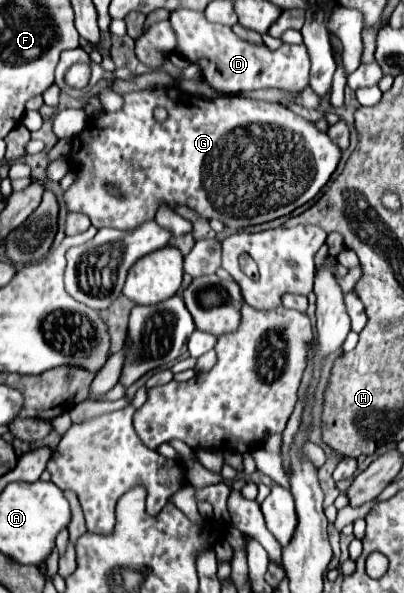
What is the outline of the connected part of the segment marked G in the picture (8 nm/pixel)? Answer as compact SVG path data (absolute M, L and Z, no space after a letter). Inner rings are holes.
M156 88L156 90L142 90L142 92L132 92L132 94L126 94L124 96L124 108L120 112L102 112L100 116L92 118L92 130L90 126L84 128L82 134L78 134L76 138L72 138L72 152L70 152L70 158L78 164L78 180L66 190L66 202L68 202L68 208L70 212L82 212L86 214L90 220L92 220L92 226L96 228L104 228L104 226L110 226L110 228L120 228L120 230L126 230L126 228L134 228L134 226L140 226L148 220L154 218L156 210L158 210L158 204L160 202L166 202L170 208L174 204L186 204L190 208L194 208L200 216L212 220L220 220L224 226L230 226L230 228L246 228L246 226L254 226L254 224L264 224L264 222L270 222L274 218L280 218L280 216L286 216L290 212L294 212L296 208L300 208L302 204L310 202L322 188L324 184L330 180L330 176L334 174L338 162L340 162L340 156L342 156L342 150L328 138L326 132L320 132L312 122L296 116L294 112L290 112L286 106L282 104L272 104L272 102L262 102L262 100L250 100L250 98L240 98L240 96L220 96L220 98L214 98L214 100L208 100L208 98L198 98L198 96L188 96L180 90L172 90L172 88ZM156 106L162 106L168 110L168 118L164 122L156 122L152 118L152 112ZM114 184L122 190L124 198L114 198L108 194L108 186Z

